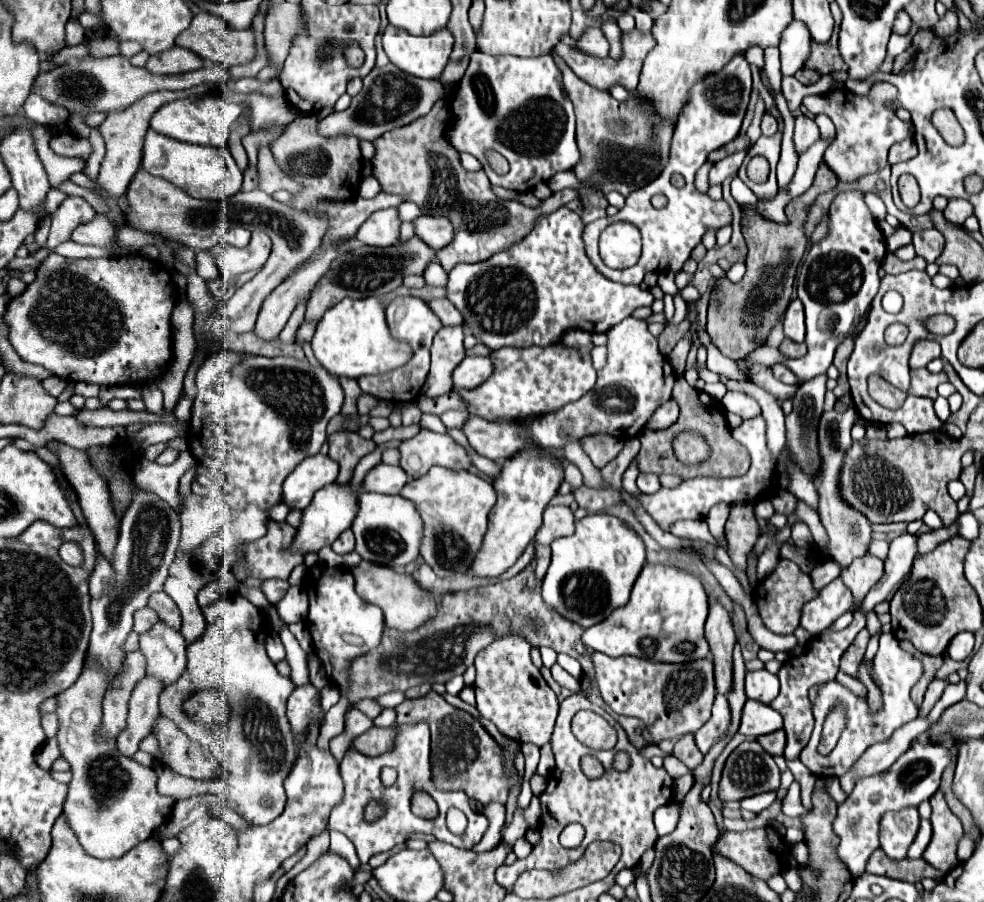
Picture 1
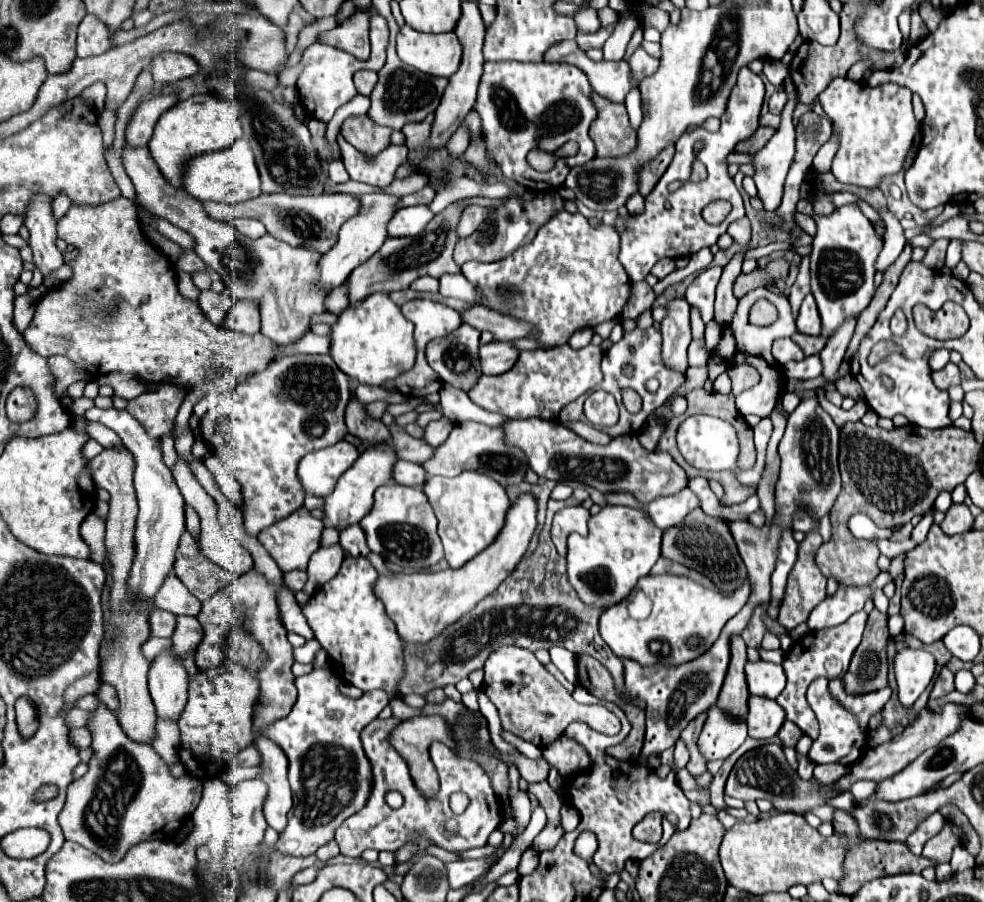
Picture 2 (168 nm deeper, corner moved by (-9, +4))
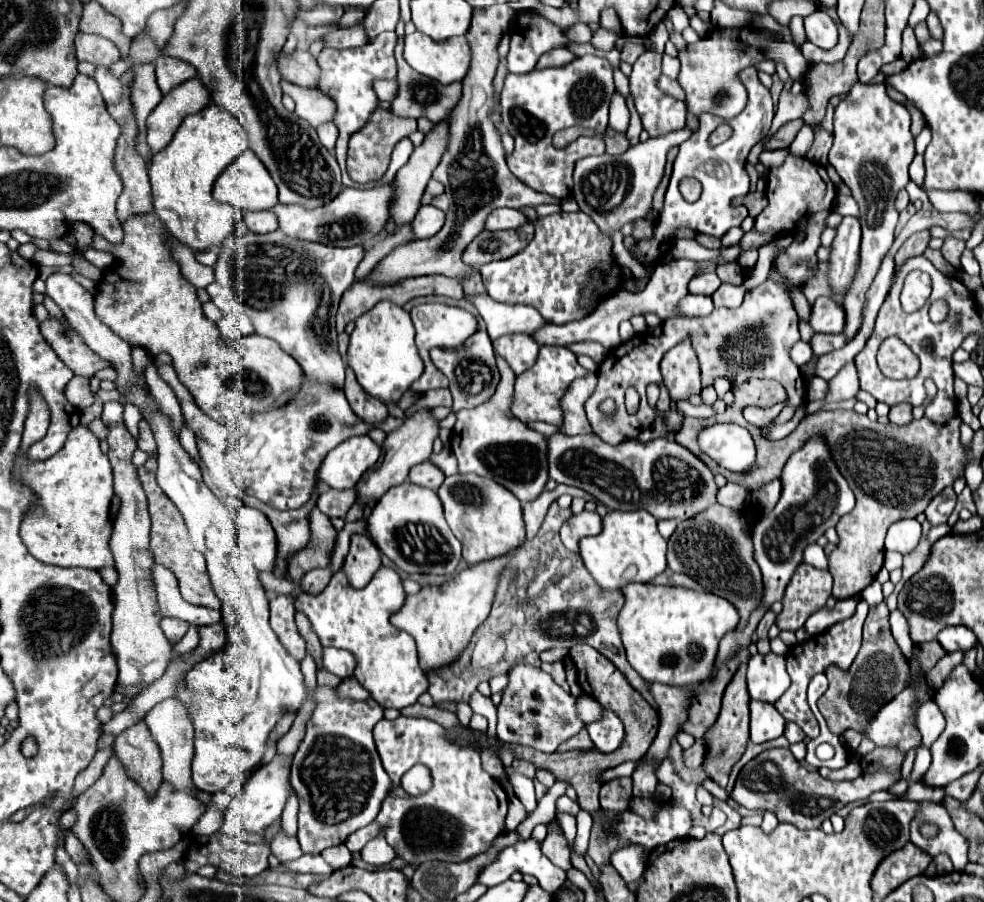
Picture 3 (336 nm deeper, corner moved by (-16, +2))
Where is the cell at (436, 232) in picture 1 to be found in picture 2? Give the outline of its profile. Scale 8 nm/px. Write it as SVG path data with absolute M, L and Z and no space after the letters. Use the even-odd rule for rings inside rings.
M469 206L463 214L461 214L461 220L457 224L457 234L459 238L465 238L469 234L473 234L487 218L489 218L489 208L483 208L483 206Z

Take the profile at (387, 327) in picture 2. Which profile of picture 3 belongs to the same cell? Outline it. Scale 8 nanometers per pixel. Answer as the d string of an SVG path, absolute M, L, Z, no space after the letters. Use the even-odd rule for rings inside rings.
M382 300L372 310L356 318L356 328L350 334L346 364L354 370L360 386L370 396L376 396L384 402L394 402L394 408L388 408L390 416L404 418L404 412L396 408L396 402L410 388L410 384L420 378L424 370L414 344L414 324L410 314L404 308Z

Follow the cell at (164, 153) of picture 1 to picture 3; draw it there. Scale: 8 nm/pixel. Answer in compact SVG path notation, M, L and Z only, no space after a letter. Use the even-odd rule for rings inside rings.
M244 150L238 158L234 158L224 172L218 176L218 180L214 182L212 188L212 196L218 202L230 204L232 208L236 208L238 212L244 210L268 210L272 206L278 204L278 190L274 180L270 178L268 170L264 168L264 164L256 158L256 154L252 150Z

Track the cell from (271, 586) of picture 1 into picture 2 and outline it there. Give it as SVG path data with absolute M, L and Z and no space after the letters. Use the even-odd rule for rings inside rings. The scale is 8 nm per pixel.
M293 570L293 572L283 574L283 580L285 580L285 584L289 586L289 590L299 592L299 590L305 586L305 582L307 582L307 572L303 572L303 570Z

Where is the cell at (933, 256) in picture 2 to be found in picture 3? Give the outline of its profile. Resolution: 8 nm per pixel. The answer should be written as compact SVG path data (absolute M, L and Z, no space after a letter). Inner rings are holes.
M948 236L944 238L944 246L942 246L942 256L954 266L960 268L960 254L964 252L964 240Z

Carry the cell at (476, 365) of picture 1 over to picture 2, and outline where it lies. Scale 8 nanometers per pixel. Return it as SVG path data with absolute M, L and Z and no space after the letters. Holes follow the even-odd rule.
M493 340L485 346L481 346L479 358L481 358L483 374L503 374L503 372L507 372L517 362L517 356L519 356L519 350L515 348L513 342Z

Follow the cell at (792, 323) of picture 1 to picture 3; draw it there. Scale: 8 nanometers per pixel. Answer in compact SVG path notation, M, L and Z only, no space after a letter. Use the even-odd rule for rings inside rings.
M820 296L812 304L810 326L814 332L840 334L844 328L844 308L830 296Z

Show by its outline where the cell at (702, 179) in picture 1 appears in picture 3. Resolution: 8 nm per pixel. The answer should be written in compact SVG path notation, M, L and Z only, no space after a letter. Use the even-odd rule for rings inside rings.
M763 150L759 156L759 162L766 168L773 168L780 162L784 162L784 154L786 154L786 150Z

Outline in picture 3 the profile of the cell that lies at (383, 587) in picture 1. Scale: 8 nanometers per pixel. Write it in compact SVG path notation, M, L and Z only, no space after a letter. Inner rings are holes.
M510 552L506 556L468 566L454 578L450 578L448 584L422 586L420 592L408 594L404 606L396 614L392 614L390 622L416 640L420 666L426 672L434 670L436 666L446 666L460 656L460 650L468 644L472 632L486 620L494 602L500 574L508 566L512 556L514 554Z

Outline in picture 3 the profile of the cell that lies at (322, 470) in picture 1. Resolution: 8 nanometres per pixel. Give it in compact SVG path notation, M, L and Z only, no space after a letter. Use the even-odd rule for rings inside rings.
M354 436L324 456L318 468L318 482L336 490L352 488L360 476L378 460L380 446L368 436Z

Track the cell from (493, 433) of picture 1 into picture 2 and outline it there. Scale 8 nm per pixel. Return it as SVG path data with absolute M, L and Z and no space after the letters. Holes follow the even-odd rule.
M541 418L511 420L503 426L503 430L505 442L509 446L521 448L527 454L531 470L547 480L581 482L585 486L597 488L601 494L627 492L641 504L649 504L649 500L655 500L657 496L677 494L689 482L687 472L673 460L673 456L669 456L669 452L647 452L639 444L637 436L617 436L607 446L599 446L579 438L561 422L545 422Z

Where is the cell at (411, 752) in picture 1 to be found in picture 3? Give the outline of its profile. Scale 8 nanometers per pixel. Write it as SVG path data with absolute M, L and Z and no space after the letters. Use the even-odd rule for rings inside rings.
M400 716L396 720L384 718L378 724L378 754L394 786L400 786L402 774L412 766L424 764L432 774L432 788L420 796L410 796L404 790L392 790L382 802L376 820L346 838L346 848L350 852L360 852L366 842L384 832L386 842L412 866L426 860L464 862L484 852L492 840L504 832L508 798L500 784L496 792L496 780L482 770L480 754L472 748L456 746L444 736L444 728L440 724L426 718Z

